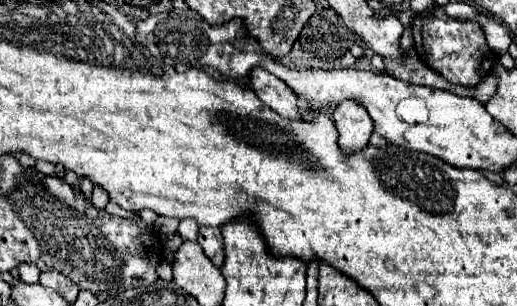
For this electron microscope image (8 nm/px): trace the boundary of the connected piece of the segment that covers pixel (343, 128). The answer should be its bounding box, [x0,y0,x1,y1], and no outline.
[334,100,374,156]

